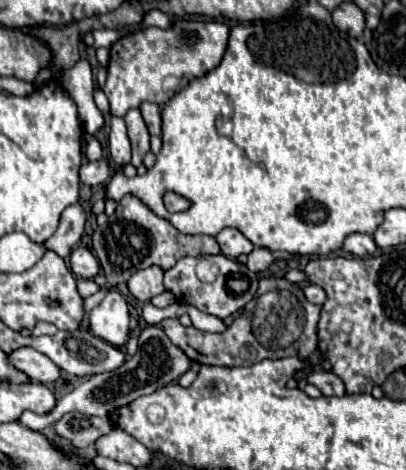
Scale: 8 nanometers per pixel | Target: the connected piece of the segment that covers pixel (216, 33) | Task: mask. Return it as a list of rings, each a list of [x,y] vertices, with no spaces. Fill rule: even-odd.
[[[174,20],[170,28],[146,28],[124,34],[118,42],[110,48],[110,62],[108,62],[108,90],[104,86],[104,92],[110,102],[112,116],[124,118],[124,114],[132,108],[138,108],[142,102],[154,102],[158,106],[164,106],[178,90],[182,90],[188,82],[194,78],[200,78],[202,74],[214,70],[218,62],[224,56],[226,44],[228,44],[228,32],[230,28],[222,22],[198,22],[198,20]]]

